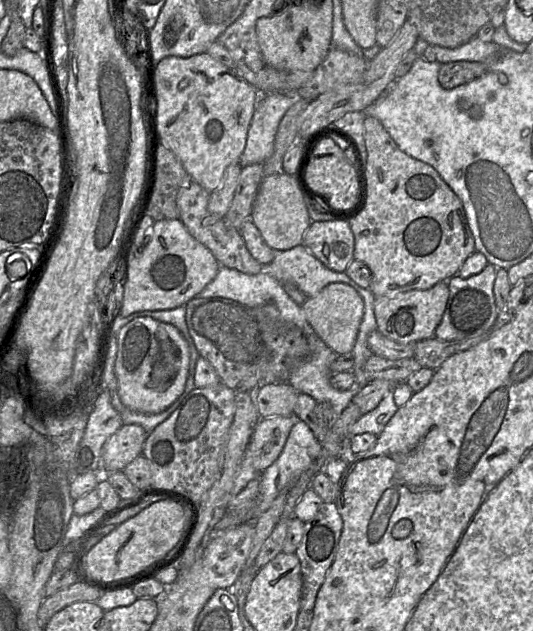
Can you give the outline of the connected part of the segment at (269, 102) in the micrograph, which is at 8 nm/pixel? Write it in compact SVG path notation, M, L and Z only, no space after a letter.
M260 94L239 159L241 168L265 163L272 156L278 125L296 99L291 94Z

